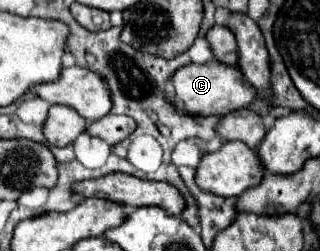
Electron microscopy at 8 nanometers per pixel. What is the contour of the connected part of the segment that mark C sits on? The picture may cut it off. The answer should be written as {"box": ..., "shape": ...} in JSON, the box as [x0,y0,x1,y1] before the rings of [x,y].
{"box":[170,60,256,116],"shape":[[[216,60],[208,64],[186,64],[186,68],[178,68],[178,72],[174,72],[170,78],[170,84],[174,86],[174,96],[170,102],[178,112],[190,116],[224,116],[226,112],[248,106],[256,98],[254,88],[242,80],[242,74],[236,66],[218,64]]]}

